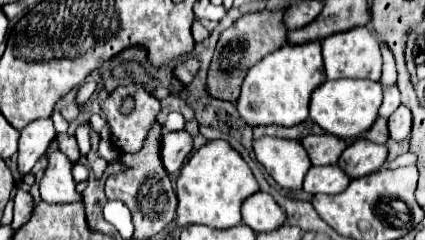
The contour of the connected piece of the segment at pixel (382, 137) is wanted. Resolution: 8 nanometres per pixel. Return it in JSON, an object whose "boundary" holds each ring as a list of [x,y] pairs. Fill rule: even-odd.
{"boundary":[[[378,117],[376,123],[372,125],[372,129],[368,129],[368,133],[364,133],[362,137],[376,141],[376,143],[386,143],[388,141],[388,119]]]}

